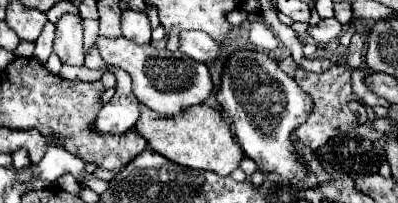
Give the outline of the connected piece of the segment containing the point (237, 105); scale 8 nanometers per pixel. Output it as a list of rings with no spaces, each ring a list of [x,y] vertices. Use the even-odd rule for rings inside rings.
[[[233,52],[233,56],[225,60],[221,84],[215,96],[223,108],[223,114],[231,118],[243,152],[253,158],[261,170],[275,172],[283,182],[293,182],[293,178],[301,180],[307,176],[305,164],[295,156],[291,136],[293,130],[297,130],[309,118],[313,102],[309,94],[305,94],[267,52]]]

